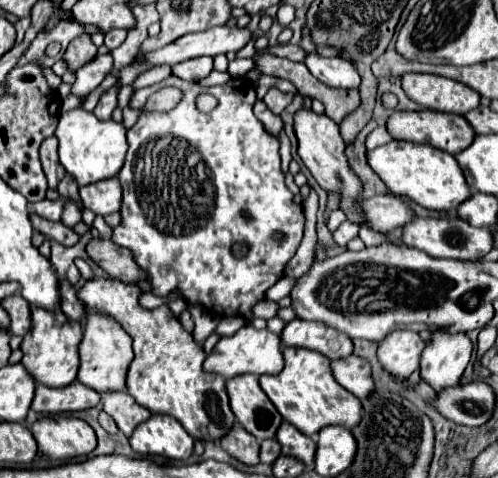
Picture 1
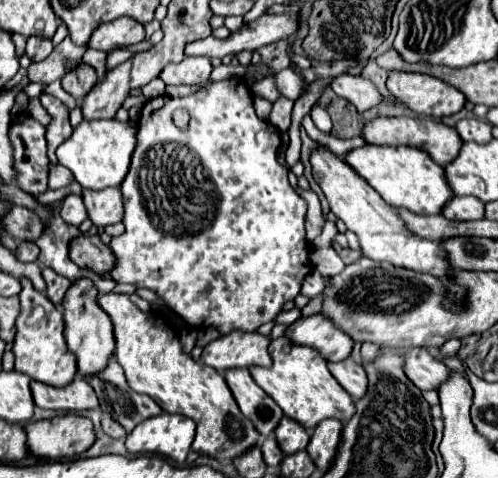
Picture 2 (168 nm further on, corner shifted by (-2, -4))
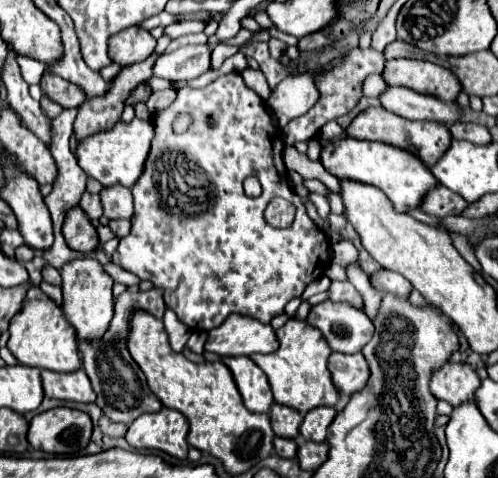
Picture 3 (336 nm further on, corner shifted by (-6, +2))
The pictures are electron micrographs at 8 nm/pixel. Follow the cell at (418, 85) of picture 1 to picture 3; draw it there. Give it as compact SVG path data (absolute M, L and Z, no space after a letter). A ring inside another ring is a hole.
M392 59L386 61L382 77L388 85L408 87L422 95L434 95L442 101L454 101L460 93L460 83L452 71L418 59Z

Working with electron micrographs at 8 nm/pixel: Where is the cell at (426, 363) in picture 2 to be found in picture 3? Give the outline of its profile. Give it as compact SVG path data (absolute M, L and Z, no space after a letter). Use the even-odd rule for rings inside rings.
M448 363L442 369L438 369L430 381L432 393L438 399L450 403L452 407L458 407L466 401L474 403L474 393L478 387L480 377L466 363Z

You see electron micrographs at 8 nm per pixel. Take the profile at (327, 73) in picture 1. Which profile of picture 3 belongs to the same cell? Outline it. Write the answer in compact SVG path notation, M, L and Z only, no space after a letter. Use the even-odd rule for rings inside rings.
M388 87L380 95L380 103L404 119L438 121L444 125L452 125L452 123L460 121L460 117L462 117L462 111L456 101L446 103L446 101L440 101L438 97L420 95L406 87Z

